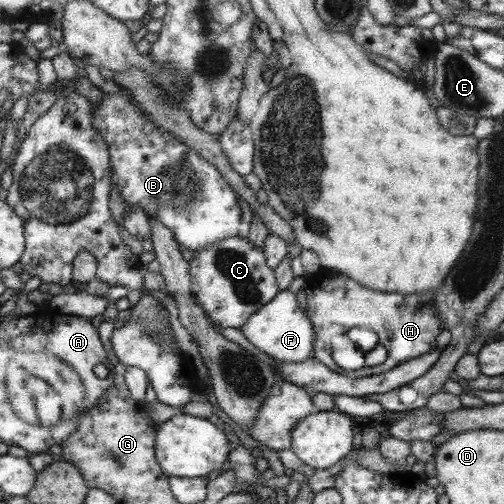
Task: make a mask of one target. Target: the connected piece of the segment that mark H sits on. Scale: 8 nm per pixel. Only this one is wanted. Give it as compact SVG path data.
M321 270L305 281L302 291L306 296L306 314L313 324L314 358L329 367L329 336L345 334L350 328L366 327L378 338L378 343L386 348L386 359L379 365L360 368L355 371L343 371L338 366L329 367L349 378L359 378L387 372L422 354L436 349L435 336L444 330L440 312L434 305L434 293L401 295L392 292L376 291L339 272Z

